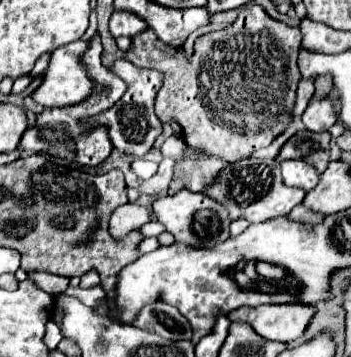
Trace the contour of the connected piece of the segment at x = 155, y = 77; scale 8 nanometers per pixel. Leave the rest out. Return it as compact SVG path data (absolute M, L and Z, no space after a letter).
M122 59L122 61L116 61L112 65L112 71L120 75L120 79L126 83L126 93L122 95L122 99L112 107L108 109L106 113L102 115L96 115L88 121L84 121L84 127L90 129L92 125L108 125L110 129L110 141L112 145L124 153L124 155L134 155L134 157L144 157L154 141L158 139L158 135L162 133L162 123L154 111L154 101L156 101L156 93L162 85L162 73L160 71L154 71L154 69L140 69L140 67L132 67L130 61Z

